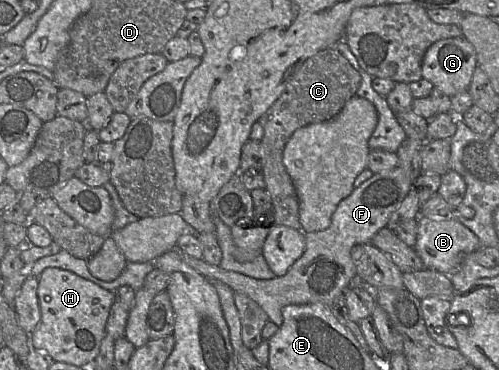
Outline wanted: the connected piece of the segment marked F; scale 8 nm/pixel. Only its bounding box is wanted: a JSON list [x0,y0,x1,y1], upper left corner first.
[178,166,414,326]

